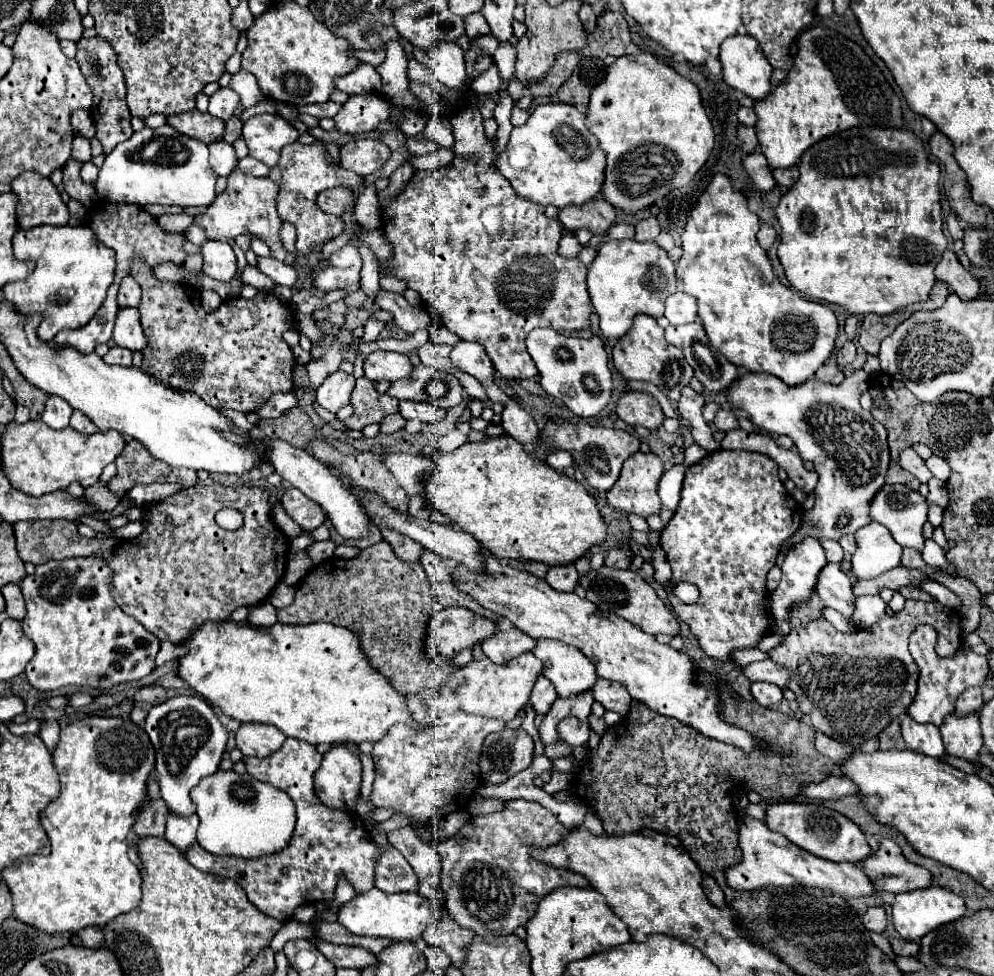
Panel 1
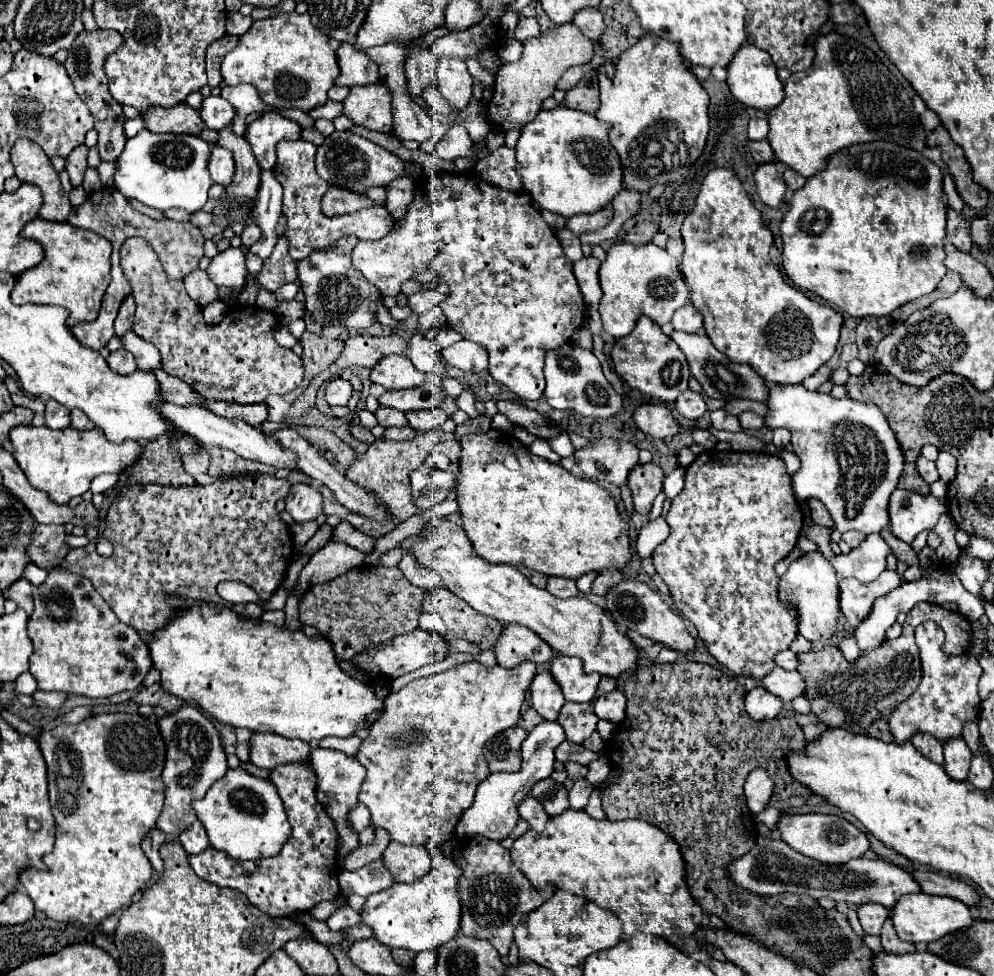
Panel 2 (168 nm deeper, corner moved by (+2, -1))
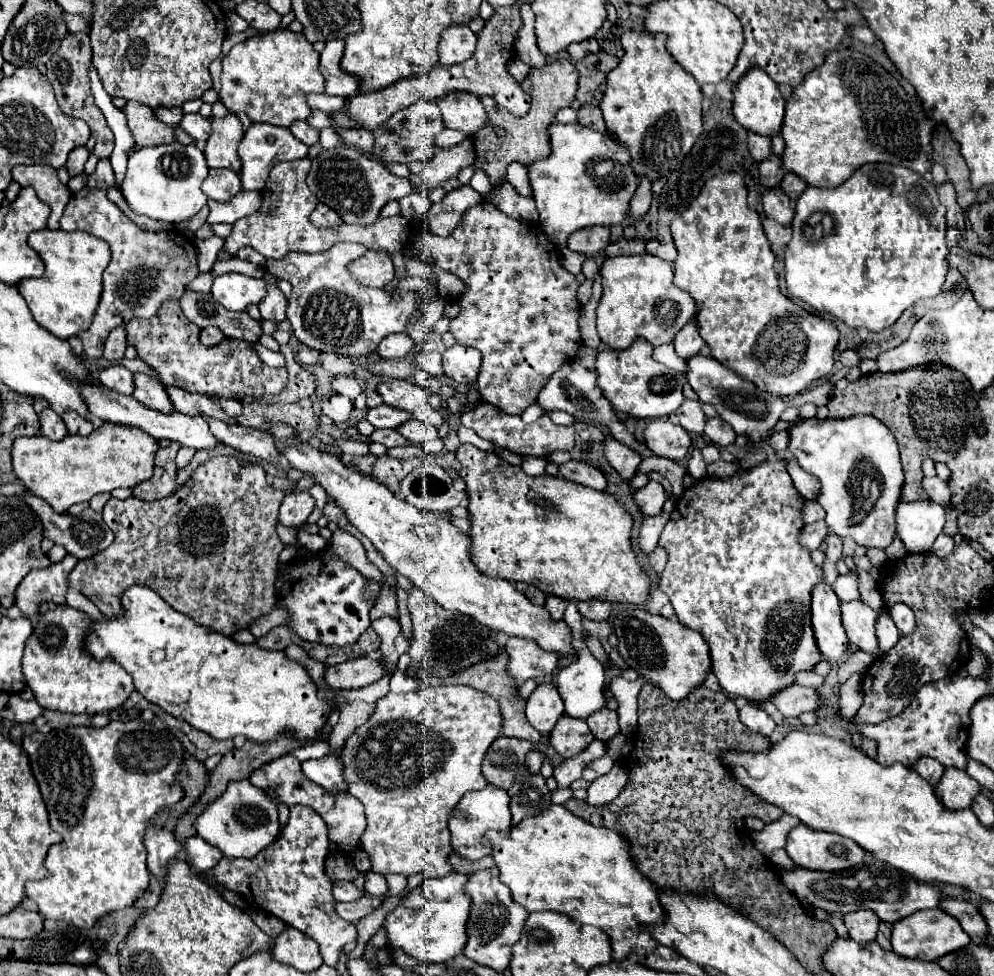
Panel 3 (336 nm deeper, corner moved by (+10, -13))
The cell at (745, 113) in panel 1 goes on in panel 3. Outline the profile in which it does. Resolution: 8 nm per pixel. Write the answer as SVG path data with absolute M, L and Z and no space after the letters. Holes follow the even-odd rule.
M750 134L748 136L748 150L754 160L762 162L764 158L768 158L772 154L772 140L766 136L760 136L760 134Z

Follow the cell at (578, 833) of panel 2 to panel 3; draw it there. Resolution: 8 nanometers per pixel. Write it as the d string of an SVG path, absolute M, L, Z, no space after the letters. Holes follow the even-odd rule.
M552 804L538 816L510 826L508 832L488 832L484 842L492 846L500 880L510 888L516 904L528 912L562 912L580 924L604 930L612 942L616 960L618 954L626 952L628 944L634 948L638 926L654 922L654 914L648 916L646 910L642 918L628 910L628 904L660 904L652 882L636 870L628 854L628 842L614 830L592 826L574 816L564 806Z

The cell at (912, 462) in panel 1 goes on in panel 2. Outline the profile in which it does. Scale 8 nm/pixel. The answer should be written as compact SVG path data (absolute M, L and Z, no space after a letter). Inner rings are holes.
M918 456L918 458L916 458L916 470L918 470L918 474L920 474L928 484L932 484L932 482L938 480L938 470L936 470L934 462L926 460L924 456Z

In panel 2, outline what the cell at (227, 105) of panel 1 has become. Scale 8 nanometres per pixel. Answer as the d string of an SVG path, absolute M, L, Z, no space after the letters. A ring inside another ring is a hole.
M208 96L202 102L200 108L202 120L206 124L206 128L212 130L222 130L224 126L230 124L230 120L234 118L234 108L228 100L224 100L222 96Z

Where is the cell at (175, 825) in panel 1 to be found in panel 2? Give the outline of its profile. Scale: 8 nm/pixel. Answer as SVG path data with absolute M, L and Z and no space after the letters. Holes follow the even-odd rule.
M198 820L192 826L188 826L188 830L184 830L184 834L180 834L180 844L184 846L184 850L188 854L200 854L202 850L206 850L210 846L208 836Z

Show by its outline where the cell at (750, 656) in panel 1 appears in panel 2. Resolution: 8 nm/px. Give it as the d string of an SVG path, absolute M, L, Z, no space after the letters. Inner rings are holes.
M784 650L784 652L776 654L774 660L776 660L776 664L778 664L780 668L784 668L784 670L794 670L794 668L796 668L796 654L790 652L790 650Z

